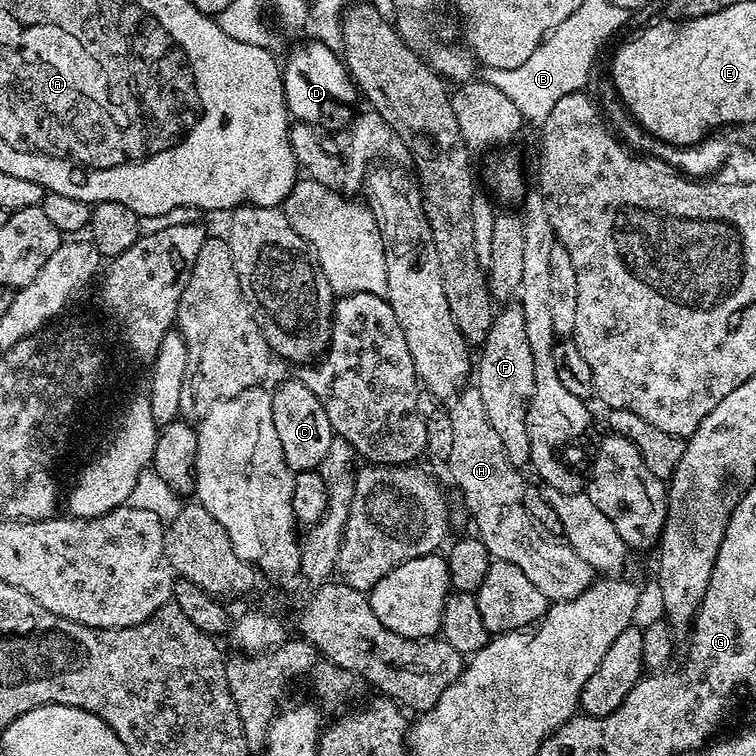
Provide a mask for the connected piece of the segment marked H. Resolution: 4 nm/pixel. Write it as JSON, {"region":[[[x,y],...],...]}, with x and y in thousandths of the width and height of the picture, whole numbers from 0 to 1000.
{"region":[[[628,511],[615,512],[597,525],[593,536],[593,561],[598,565],[598,583],[593,587],[593,624],[599,638],[614,649],[614,661],[630,692],[628,708],[643,722],[652,741],[668,741],[685,749],[685,754],[690,754],[690,759],[696,759],[696,765],[701,765],[701,770],[706,770],[706,775],[722,786],[725,795],[757,794],[770,786],[786,771],[786,753],[750,717],[741,717],[735,730],[730,730],[729,722],[714,710],[716,700],[698,679],[696,651],[688,647],[689,620],[669,606],[659,574],[653,574],[653,563],[648,563],[648,553],[643,553],[643,537],[638,537],[635,515]]]}

